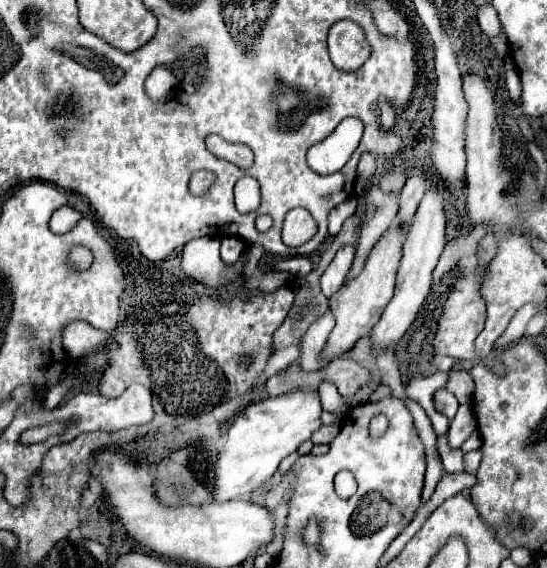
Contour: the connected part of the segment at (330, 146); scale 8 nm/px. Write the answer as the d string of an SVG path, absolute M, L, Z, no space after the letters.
M358 118L342 120L328 138L308 150L308 166L316 174L332 174L334 170L340 170L358 148L360 138L362 122Z

